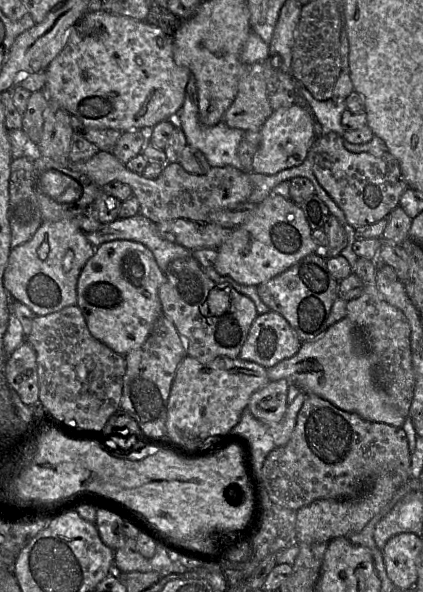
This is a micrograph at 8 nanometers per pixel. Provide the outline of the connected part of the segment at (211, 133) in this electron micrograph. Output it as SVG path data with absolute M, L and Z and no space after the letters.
M192 76L186 87L183 106L177 113L176 123L183 130L187 144L200 150L205 155L211 167L232 166L236 169L243 170L243 165L238 156L238 146L244 137L245 131L230 128L224 121L220 121L214 126L206 126L202 124L199 118L196 81Z

